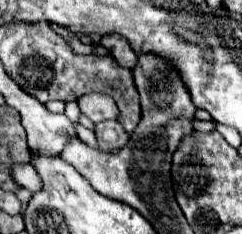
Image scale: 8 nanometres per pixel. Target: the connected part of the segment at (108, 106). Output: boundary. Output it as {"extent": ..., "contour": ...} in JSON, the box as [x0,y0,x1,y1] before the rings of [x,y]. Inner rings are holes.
{"extent":[77,92,119,124],"contour":[[[99,92],[85,94],[77,102],[79,102],[81,112],[95,124],[103,122],[103,120],[117,120],[117,116],[119,116],[119,108],[117,108],[115,100],[111,100],[109,94],[99,94]]]}

